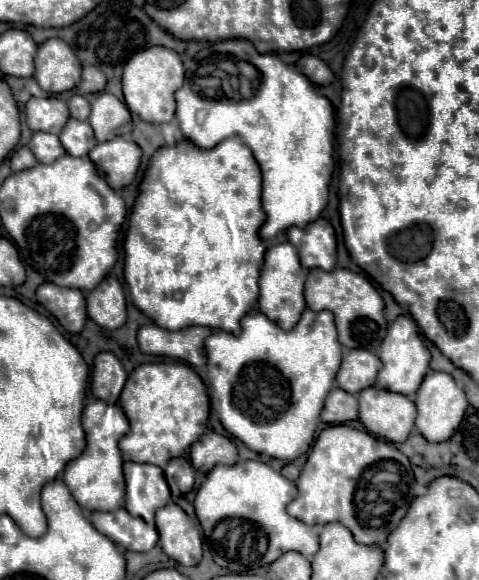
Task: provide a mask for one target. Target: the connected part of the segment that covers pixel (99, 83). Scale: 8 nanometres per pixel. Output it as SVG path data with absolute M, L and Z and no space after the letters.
M85 66L85 68L83 68L83 78L81 78L77 90L79 90L81 94L101 92L101 90L105 88L105 84L107 84L107 80L105 80L103 72L99 72L99 68L95 68L95 66Z

